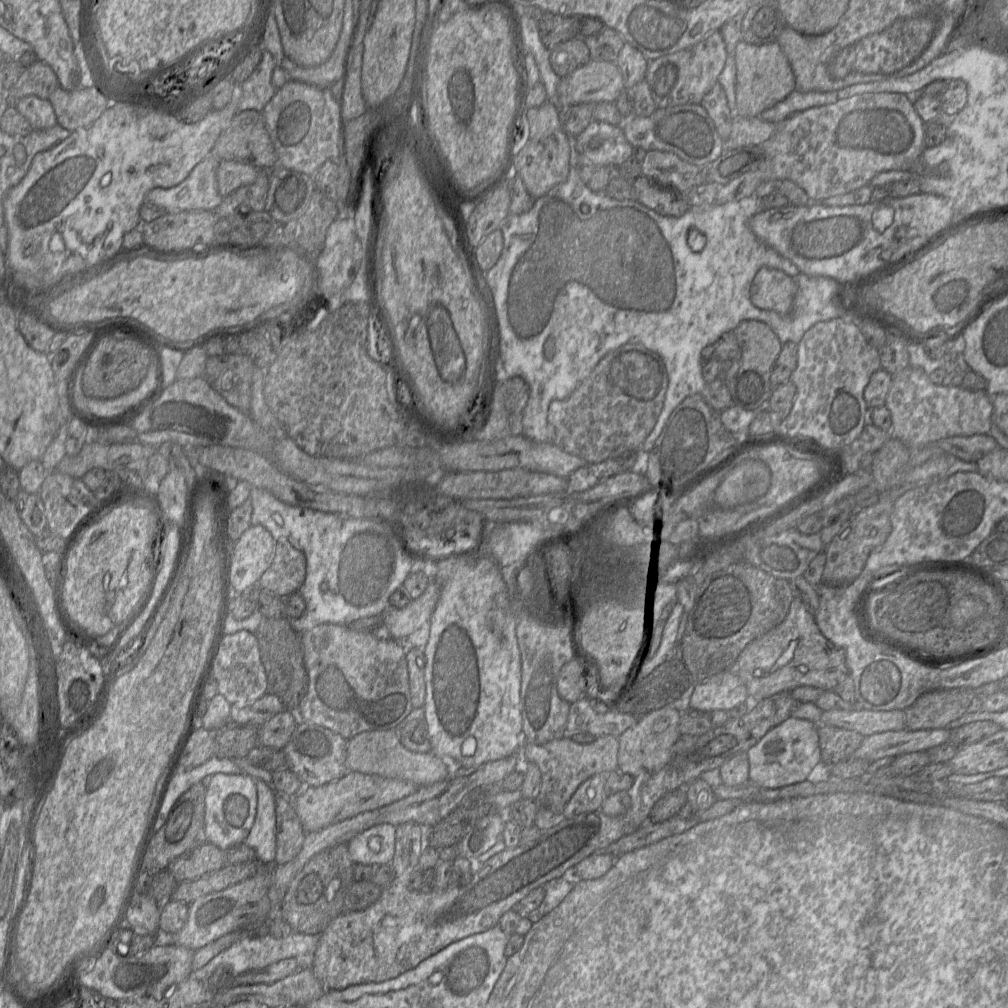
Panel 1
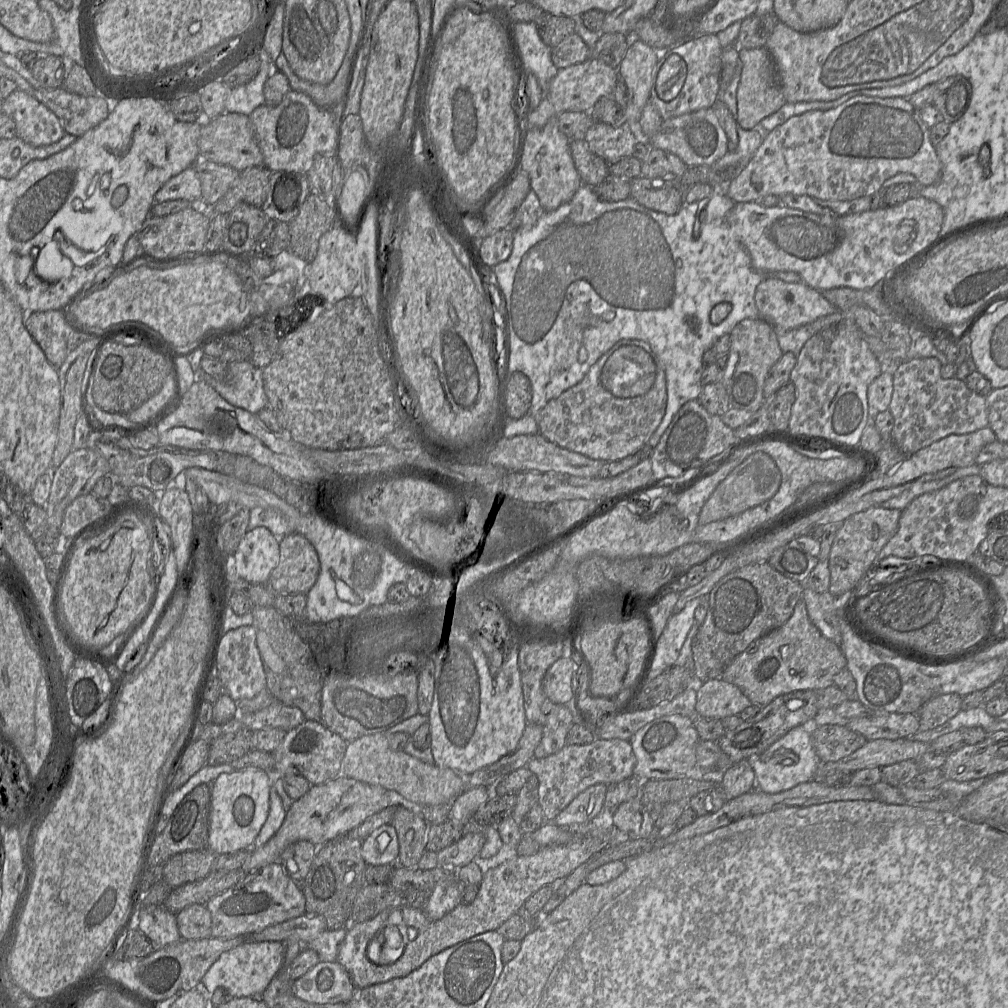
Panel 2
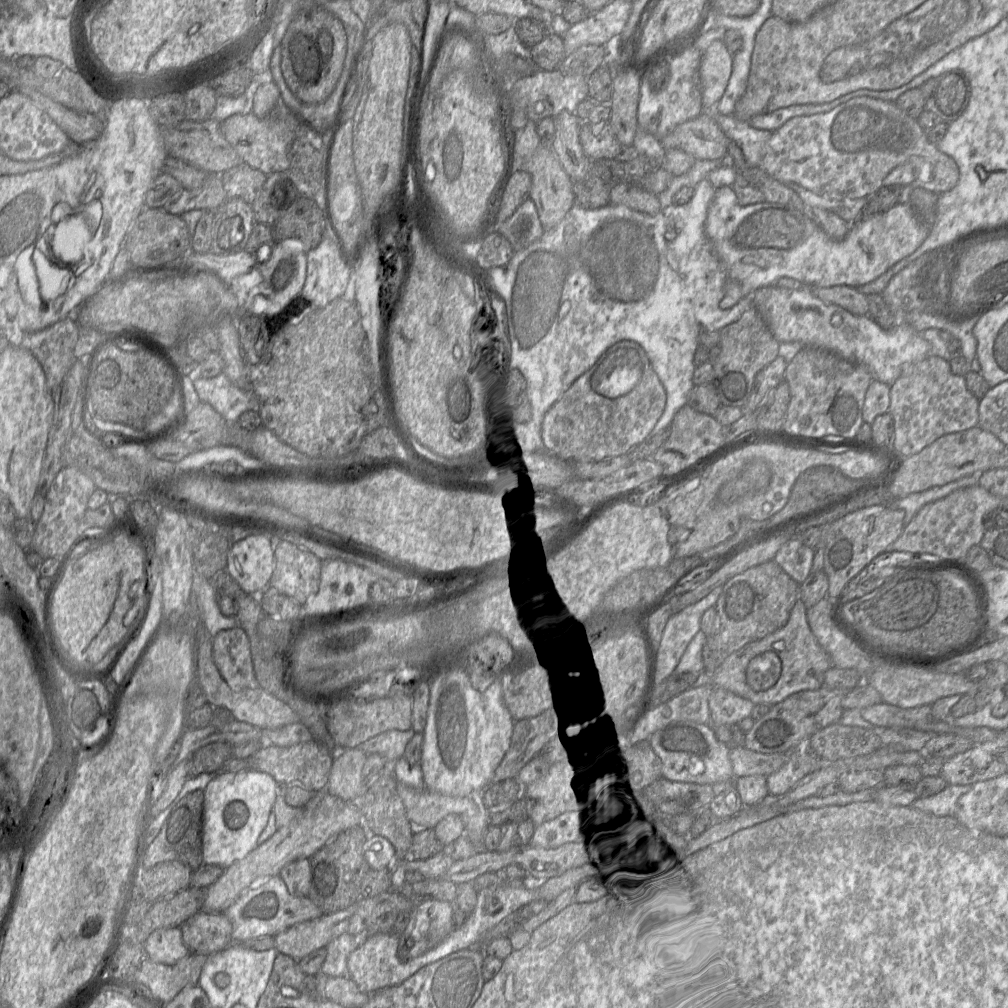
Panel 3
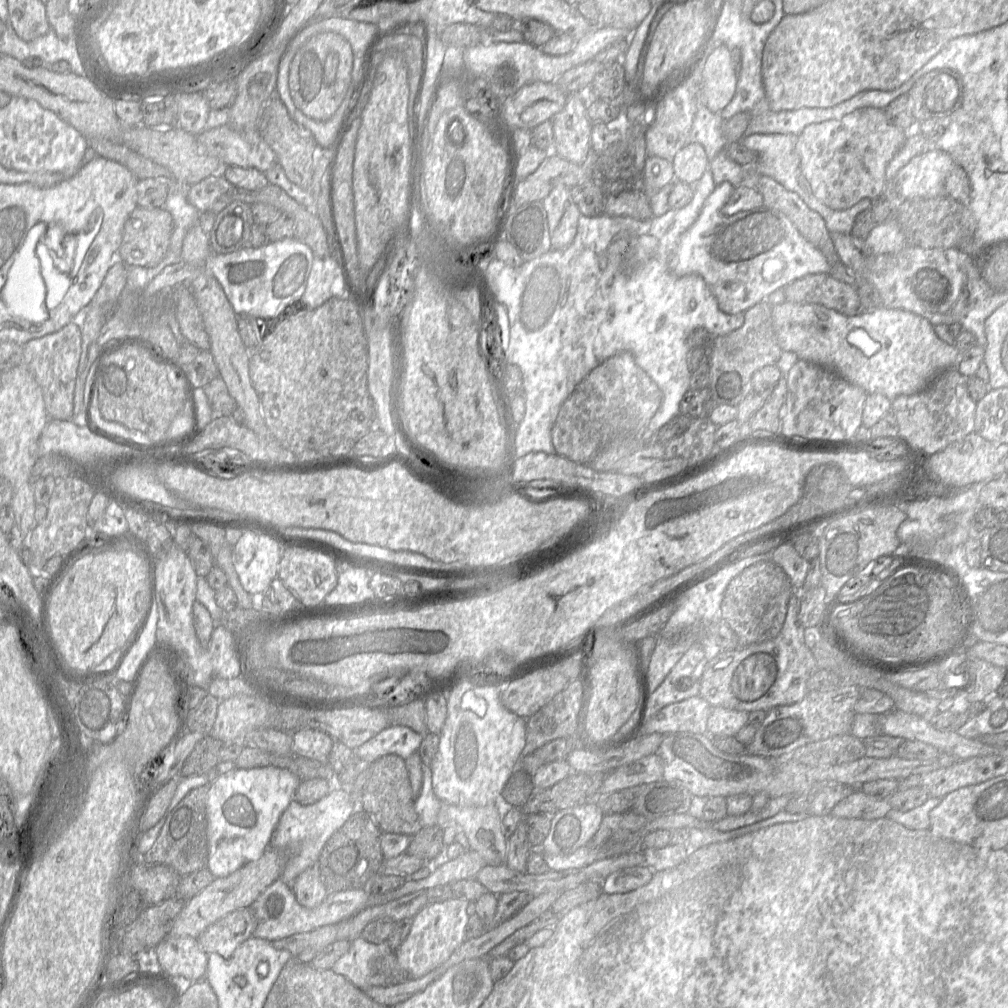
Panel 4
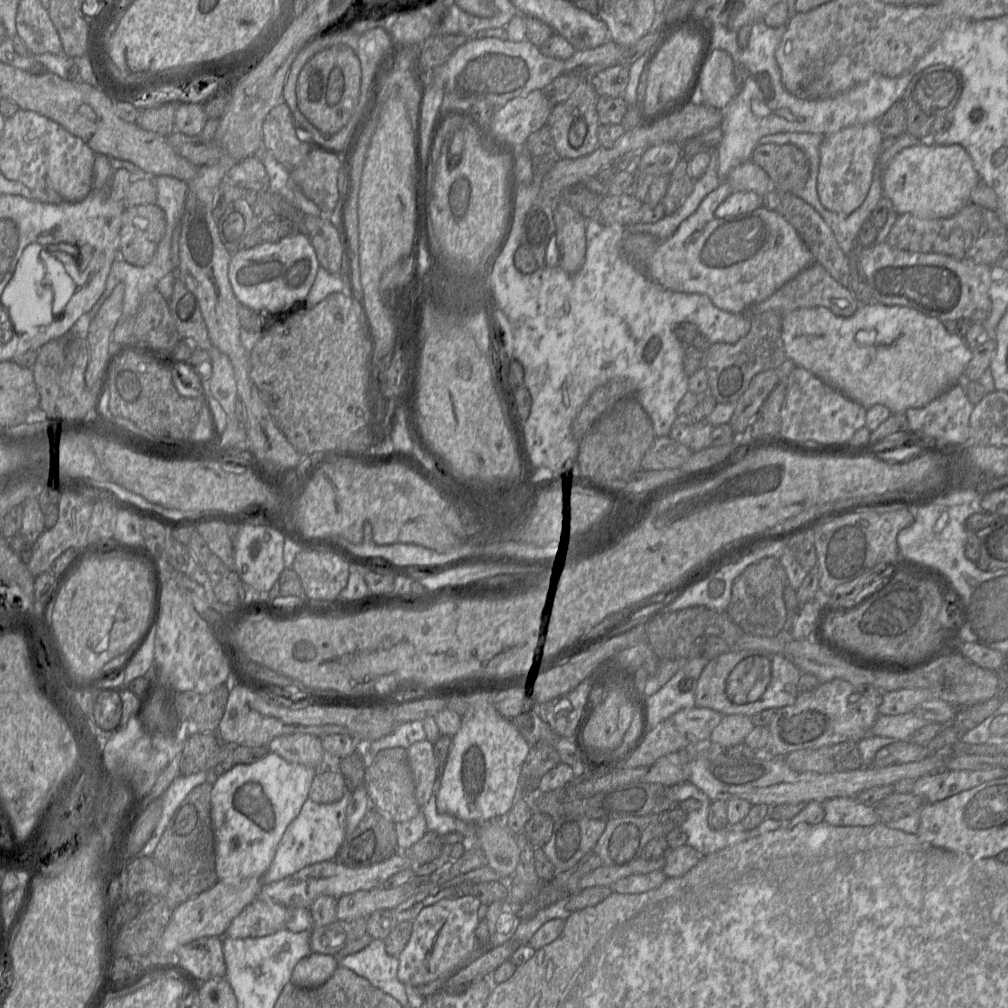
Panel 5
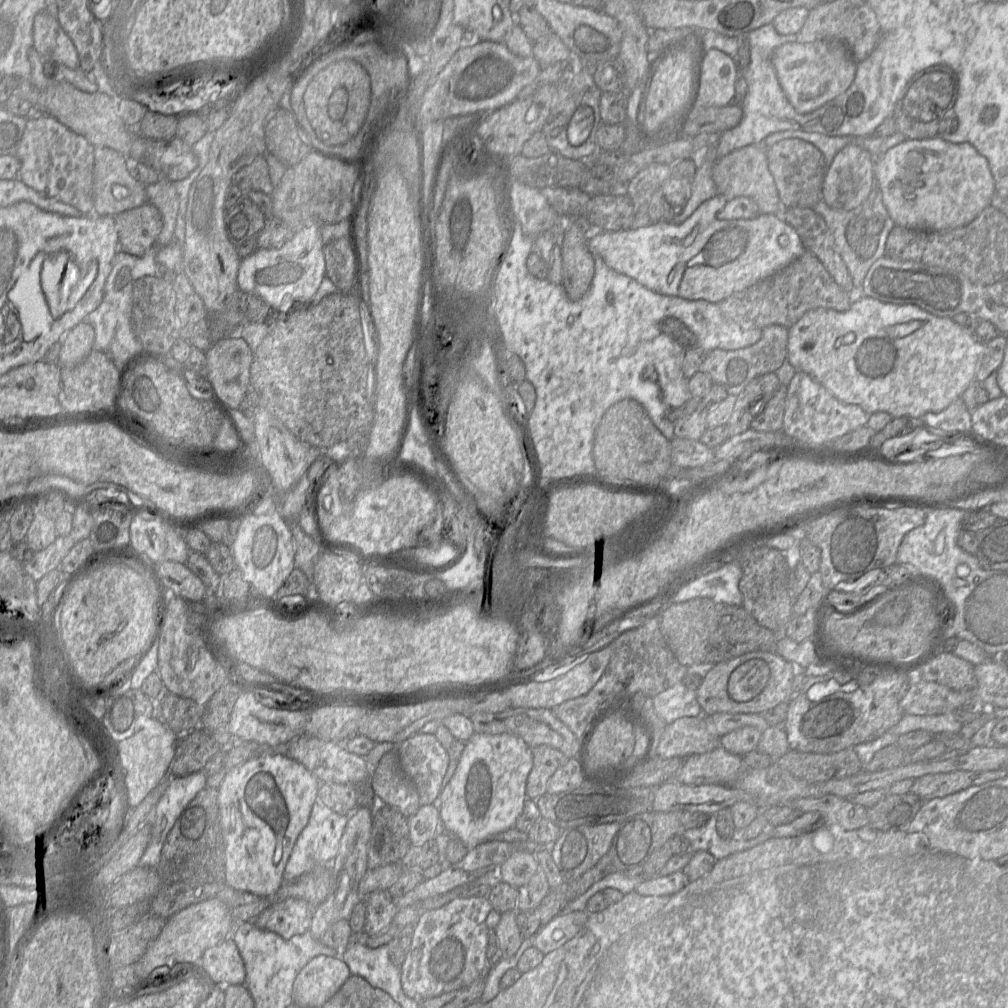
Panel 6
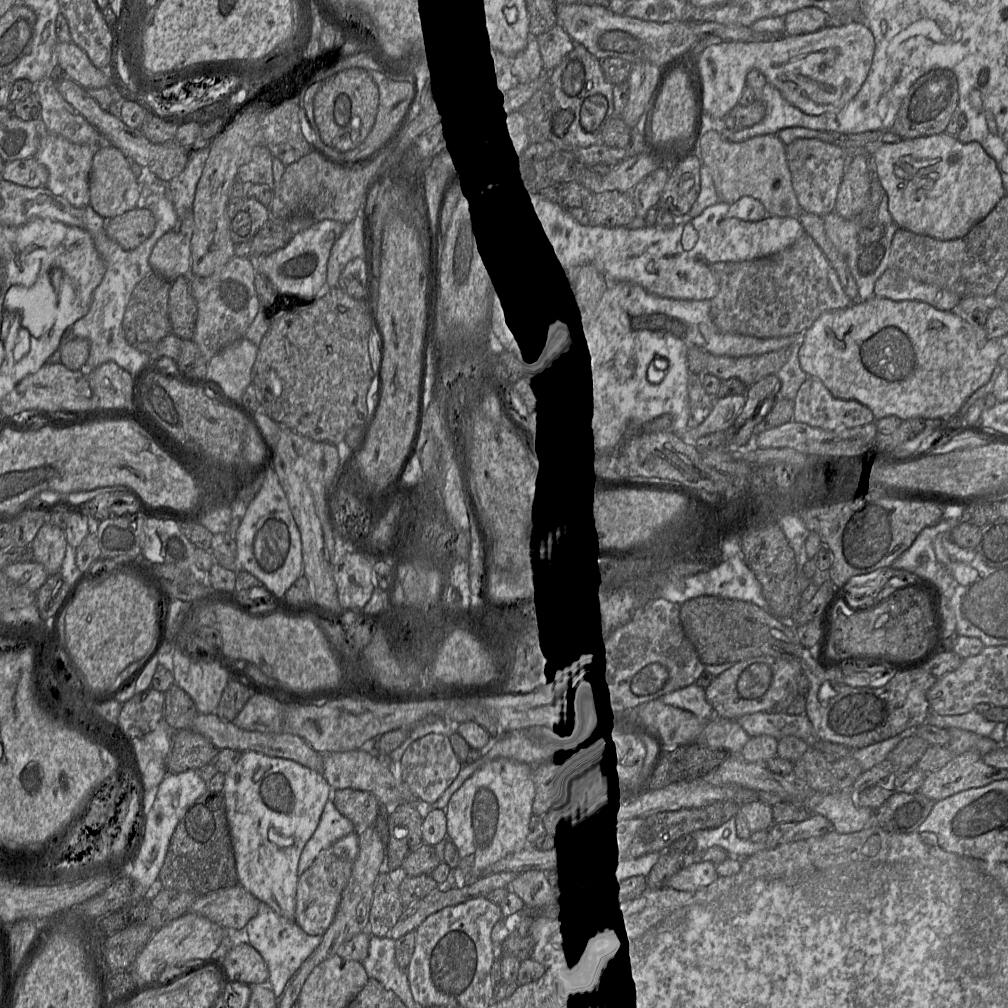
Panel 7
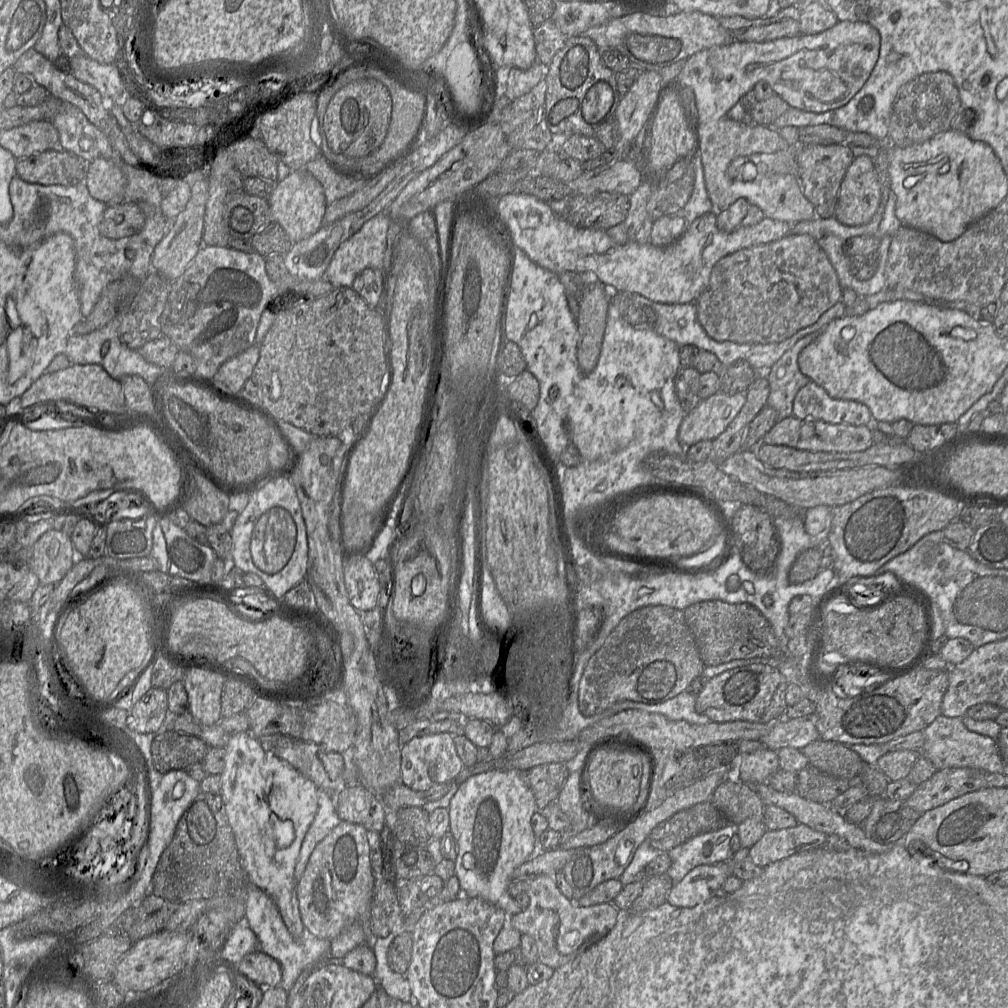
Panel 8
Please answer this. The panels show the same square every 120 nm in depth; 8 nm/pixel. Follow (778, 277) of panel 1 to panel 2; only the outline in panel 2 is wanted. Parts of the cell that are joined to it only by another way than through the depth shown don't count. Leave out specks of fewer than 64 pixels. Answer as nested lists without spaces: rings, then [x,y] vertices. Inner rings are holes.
[[[766,277],[758,284],[754,298],[760,318],[769,322],[775,329],[793,329],[837,311],[821,291],[803,281],[790,283],[779,278]]]

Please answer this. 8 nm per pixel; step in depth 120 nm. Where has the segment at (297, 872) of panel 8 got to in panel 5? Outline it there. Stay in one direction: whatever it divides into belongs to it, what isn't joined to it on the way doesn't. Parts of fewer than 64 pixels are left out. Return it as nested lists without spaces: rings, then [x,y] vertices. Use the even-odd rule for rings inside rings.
[[[351,791],[333,803],[318,804],[307,799],[298,816],[286,828],[275,851],[272,863],[263,876],[264,883],[272,883],[290,876],[302,868],[322,861],[335,860],[345,839],[346,809]]]

